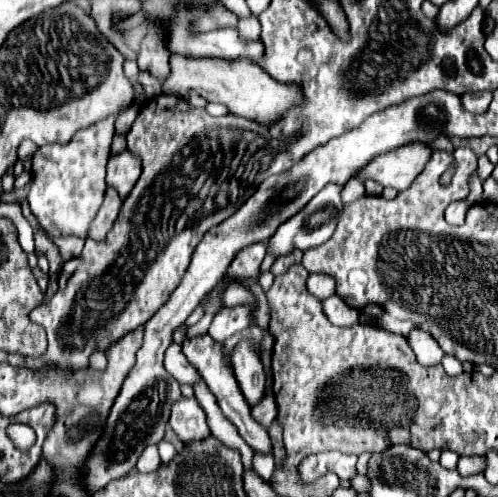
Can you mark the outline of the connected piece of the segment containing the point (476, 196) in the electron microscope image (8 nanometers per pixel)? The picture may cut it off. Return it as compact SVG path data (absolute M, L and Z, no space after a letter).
M474 171L474 175L470 175L470 193L466 197L468 205L476 205L482 201L482 181L478 177L478 171Z

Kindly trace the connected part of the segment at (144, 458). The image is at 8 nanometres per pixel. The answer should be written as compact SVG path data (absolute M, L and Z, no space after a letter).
M150 445L150 447L146 447L146 449L142 451L136 467L138 467L138 471L142 471L142 473L152 473L152 471L156 471L160 465L162 465L162 461L160 461L160 455L158 455L158 447L156 447L156 445Z

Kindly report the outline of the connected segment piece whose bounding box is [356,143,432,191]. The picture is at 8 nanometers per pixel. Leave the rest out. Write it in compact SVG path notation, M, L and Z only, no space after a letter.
M406 143L402 147L396 147L396 151L388 151L386 155L378 155L378 159L372 159L368 167L358 171L356 177L364 181L374 179L382 187L404 191L424 169L430 151L432 149L424 143Z

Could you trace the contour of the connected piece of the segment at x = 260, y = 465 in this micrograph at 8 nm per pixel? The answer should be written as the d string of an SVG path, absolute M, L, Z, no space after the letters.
M254 453L254 461L252 461L254 469L260 473L260 477L264 477L264 481L270 481L272 471L274 471L274 455L258 455Z

